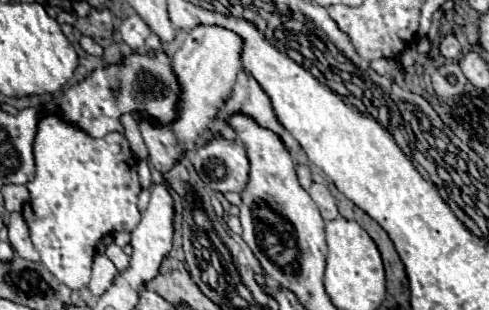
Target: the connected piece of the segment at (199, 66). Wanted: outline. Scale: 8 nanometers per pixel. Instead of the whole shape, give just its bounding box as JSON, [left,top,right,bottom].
[170,25,242,149]

